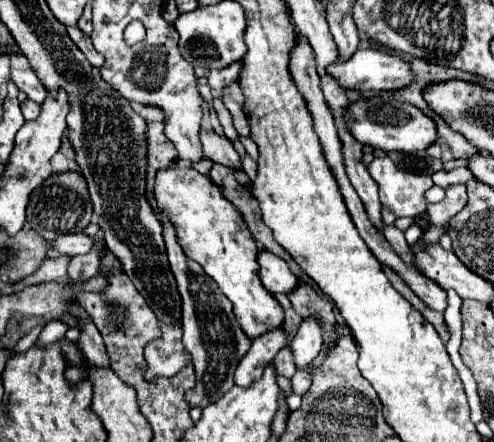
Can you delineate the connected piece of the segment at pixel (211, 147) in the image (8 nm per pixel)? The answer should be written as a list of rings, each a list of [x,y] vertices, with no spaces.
[[[200,131],[200,135],[202,135],[202,147],[206,149],[208,159],[212,159],[214,163],[222,163],[230,169],[242,171],[240,155],[232,147],[232,141],[228,141],[226,137],[220,137],[216,133],[208,133],[208,131]]]

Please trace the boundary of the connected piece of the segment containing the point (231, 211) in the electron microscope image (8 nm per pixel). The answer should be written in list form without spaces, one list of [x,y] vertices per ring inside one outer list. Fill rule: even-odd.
[[[194,167],[162,169],[156,173],[154,199],[158,211],[164,213],[174,225],[178,243],[184,253],[200,263],[206,275],[210,275],[218,283],[220,291],[234,303],[234,315],[238,315],[238,323],[242,323],[242,329],[246,335],[250,335],[250,339],[256,339],[258,335],[264,335],[266,331],[282,325],[284,311],[272,293],[288,293],[298,283],[298,279],[282,257],[268,249],[258,253],[254,237],[250,235],[240,211],[222,197],[220,189],[212,183],[210,177],[200,175]]]

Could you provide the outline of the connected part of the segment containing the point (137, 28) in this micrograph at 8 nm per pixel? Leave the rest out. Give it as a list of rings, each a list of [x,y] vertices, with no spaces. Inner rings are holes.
[[[132,21],[132,23],[126,27],[126,31],[124,31],[124,39],[126,39],[126,43],[128,43],[130,47],[136,45],[136,43],[140,43],[144,37],[146,37],[146,29],[144,29],[144,25],[142,25],[140,21]]]

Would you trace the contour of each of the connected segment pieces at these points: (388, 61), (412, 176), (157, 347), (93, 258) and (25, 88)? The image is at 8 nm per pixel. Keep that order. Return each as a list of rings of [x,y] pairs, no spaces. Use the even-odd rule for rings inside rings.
[[[358,49],[350,59],[340,61],[336,59],[326,73],[344,89],[344,91],[396,91],[412,83],[414,75],[410,73],[410,67],[406,61],[402,61],[396,55],[390,55],[380,49]]]
[[[388,157],[374,159],[368,165],[370,177],[380,189],[380,201],[396,217],[418,217],[426,213],[426,191],[434,185],[430,175],[400,171]]]
[[[158,323],[162,329],[162,335],[158,339],[152,339],[144,347],[144,359],[148,363],[146,379],[154,381],[158,377],[170,379],[178,371],[182,371],[190,361],[190,353],[186,351],[182,343],[182,325],[180,323]]]
[[[96,247],[96,251],[90,251],[86,255],[76,255],[70,261],[70,279],[74,281],[82,281],[88,279],[92,275],[98,273],[98,265],[100,265],[100,255],[106,251],[106,247]]]
[[[30,67],[26,71],[12,69],[10,71],[10,79],[18,87],[18,91],[22,91],[22,93],[28,95],[28,99],[32,99],[36,103],[42,103],[44,101],[46,87],[44,87],[44,83],[38,79],[38,75]]]

